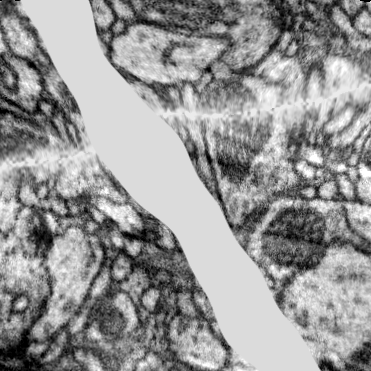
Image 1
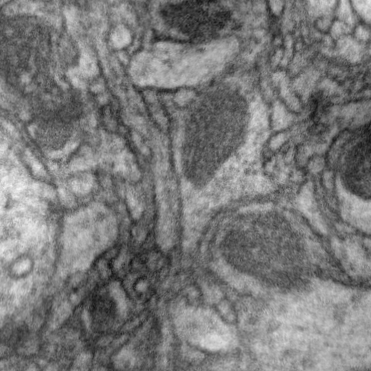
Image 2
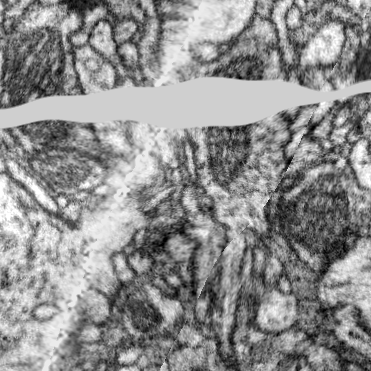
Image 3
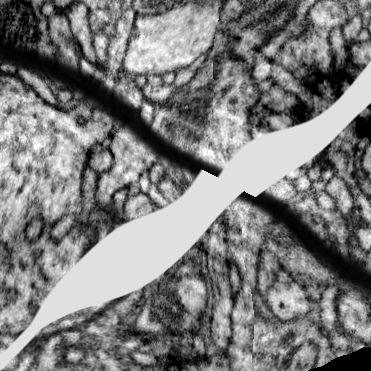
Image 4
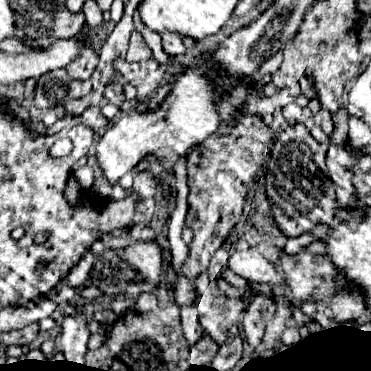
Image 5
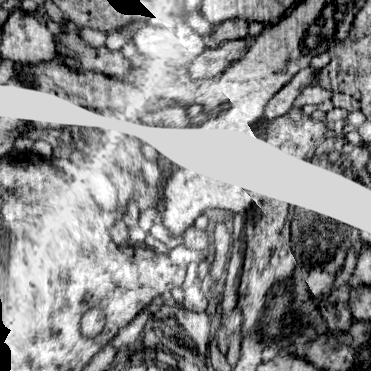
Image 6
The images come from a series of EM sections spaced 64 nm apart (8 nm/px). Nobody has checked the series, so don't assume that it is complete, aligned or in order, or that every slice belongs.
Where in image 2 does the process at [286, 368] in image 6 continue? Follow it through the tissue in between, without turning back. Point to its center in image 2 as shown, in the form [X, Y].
[193, 322]

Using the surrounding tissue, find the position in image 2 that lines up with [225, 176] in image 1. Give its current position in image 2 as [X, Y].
[188, 179]

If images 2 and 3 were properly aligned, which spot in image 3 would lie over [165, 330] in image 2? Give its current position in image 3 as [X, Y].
[226, 307]

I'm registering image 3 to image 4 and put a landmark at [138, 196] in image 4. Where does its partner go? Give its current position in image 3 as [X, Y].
[136, 255]

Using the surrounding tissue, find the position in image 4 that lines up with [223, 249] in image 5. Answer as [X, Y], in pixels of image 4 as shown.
[272, 252]

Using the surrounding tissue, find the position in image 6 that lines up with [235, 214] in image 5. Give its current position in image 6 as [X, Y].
[280, 277]

